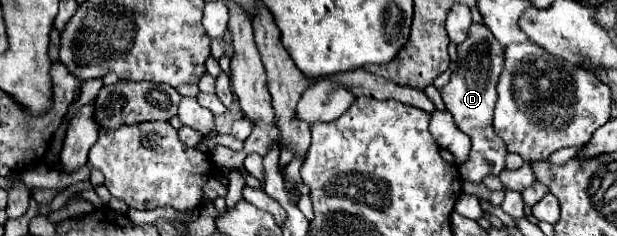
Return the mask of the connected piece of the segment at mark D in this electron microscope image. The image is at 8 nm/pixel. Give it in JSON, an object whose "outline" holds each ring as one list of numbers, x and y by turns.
{"outline":[[473,24,469,30,469,38,457,46,459,60,457,70,451,74,451,80,441,88,441,98,445,108,453,114,461,132,465,132,473,146,469,160,459,168,461,178,481,182,489,174,499,174,505,168,507,148,499,136,493,132,493,108,497,102,497,78,503,70,503,46,495,40,495,36,483,24]]}

